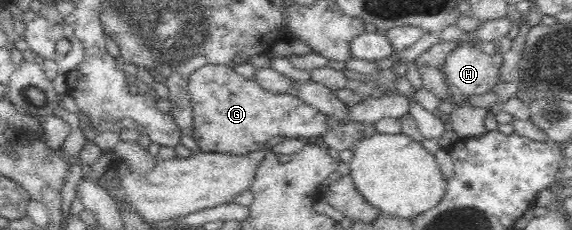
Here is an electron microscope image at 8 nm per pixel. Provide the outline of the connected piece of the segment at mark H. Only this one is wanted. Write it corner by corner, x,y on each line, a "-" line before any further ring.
465,42
457,46
446,58
442,67
445,81
458,98
485,95
499,80
499,68
492,54

